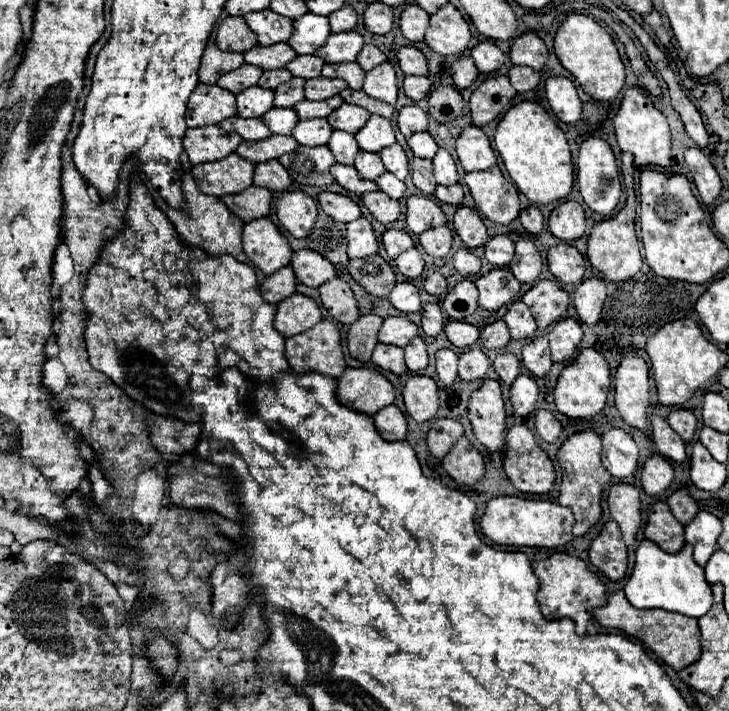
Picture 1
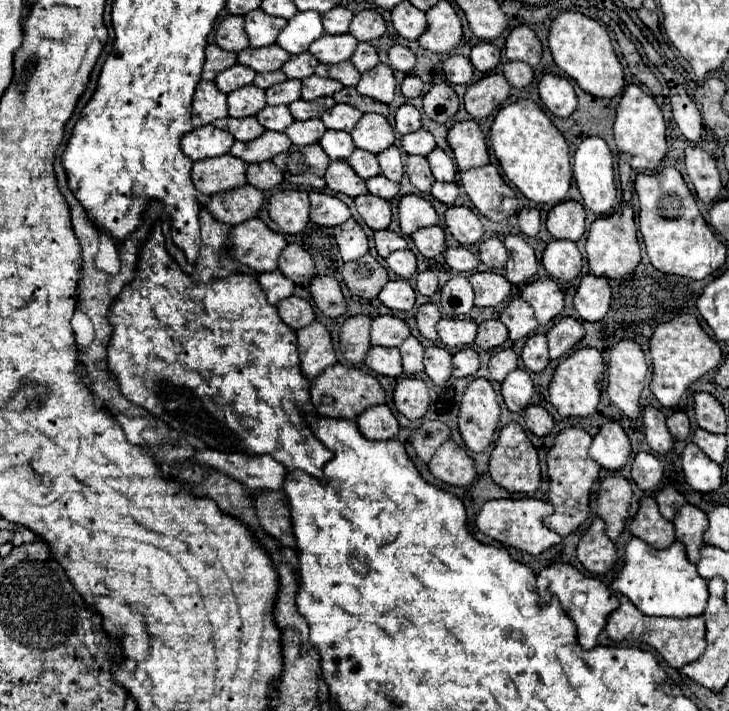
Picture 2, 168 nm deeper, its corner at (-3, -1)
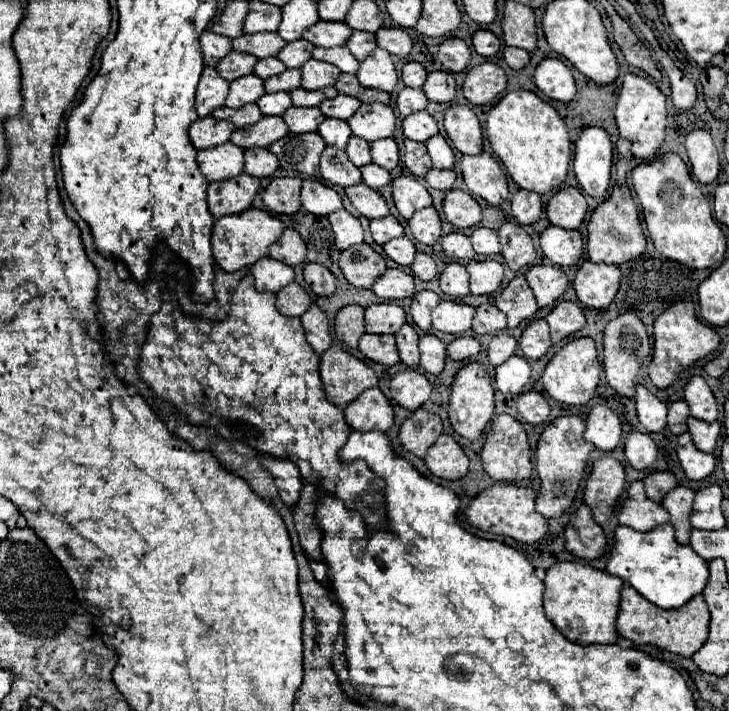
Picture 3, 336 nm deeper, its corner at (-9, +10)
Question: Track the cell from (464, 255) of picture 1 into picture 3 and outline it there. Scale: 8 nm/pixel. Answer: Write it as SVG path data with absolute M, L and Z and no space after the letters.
M448 233L446 237L442 237L440 245L442 245L442 251L452 259L474 259L476 257L470 237L466 237L464 233Z

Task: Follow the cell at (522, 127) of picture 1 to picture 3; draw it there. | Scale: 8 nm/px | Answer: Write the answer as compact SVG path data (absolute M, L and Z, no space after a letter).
M516 89L508 91L488 113L488 141L504 163L506 171L520 189L534 193L554 193L564 185L570 163L570 135L558 111L536 93Z

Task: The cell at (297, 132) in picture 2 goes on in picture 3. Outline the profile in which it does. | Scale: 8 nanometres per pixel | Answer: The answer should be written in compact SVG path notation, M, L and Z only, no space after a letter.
M290 107L282 119L292 133L308 133L318 129L318 125L324 121L324 115L318 107Z

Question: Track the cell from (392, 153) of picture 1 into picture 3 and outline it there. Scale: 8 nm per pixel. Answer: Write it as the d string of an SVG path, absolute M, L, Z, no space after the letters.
M392 137L374 141L370 145L370 155L372 155L372 163L376 163L376 165L388 169L388 171L392 171L398 165L398 159L400 159L398 145L396 145L396 141Z

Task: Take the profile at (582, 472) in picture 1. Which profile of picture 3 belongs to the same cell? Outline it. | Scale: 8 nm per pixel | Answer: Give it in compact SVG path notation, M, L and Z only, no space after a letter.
M568 415L568 417L554 419L540 433L538 447L536 447L536 471L538 471L542 485L540 485L538 499L536 499L536 511L544 517L560 517L572 505L576 497L588 455L596 449L592 443L588 443L582 437L584 425L586 423L582 417Z

